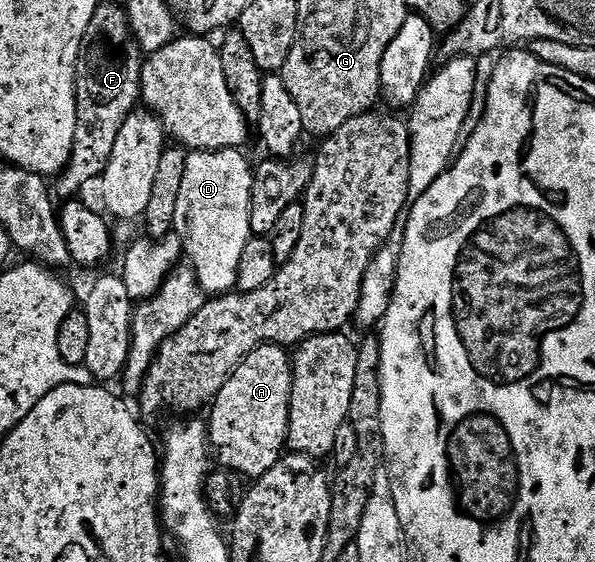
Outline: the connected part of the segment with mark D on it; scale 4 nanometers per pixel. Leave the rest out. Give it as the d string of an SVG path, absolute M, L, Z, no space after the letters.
M240 148L190 152L185 159L179 199L175 203L173 220L175 237L181 240L181 245L189 256L188 264L192 266L200 288L209 295L224 295L236 286L233 284L237 281L237 268L241 265L241 256L246 256L251 244L249 204L252 197L254 170L251 165L249 169L249 163L241 153Z

